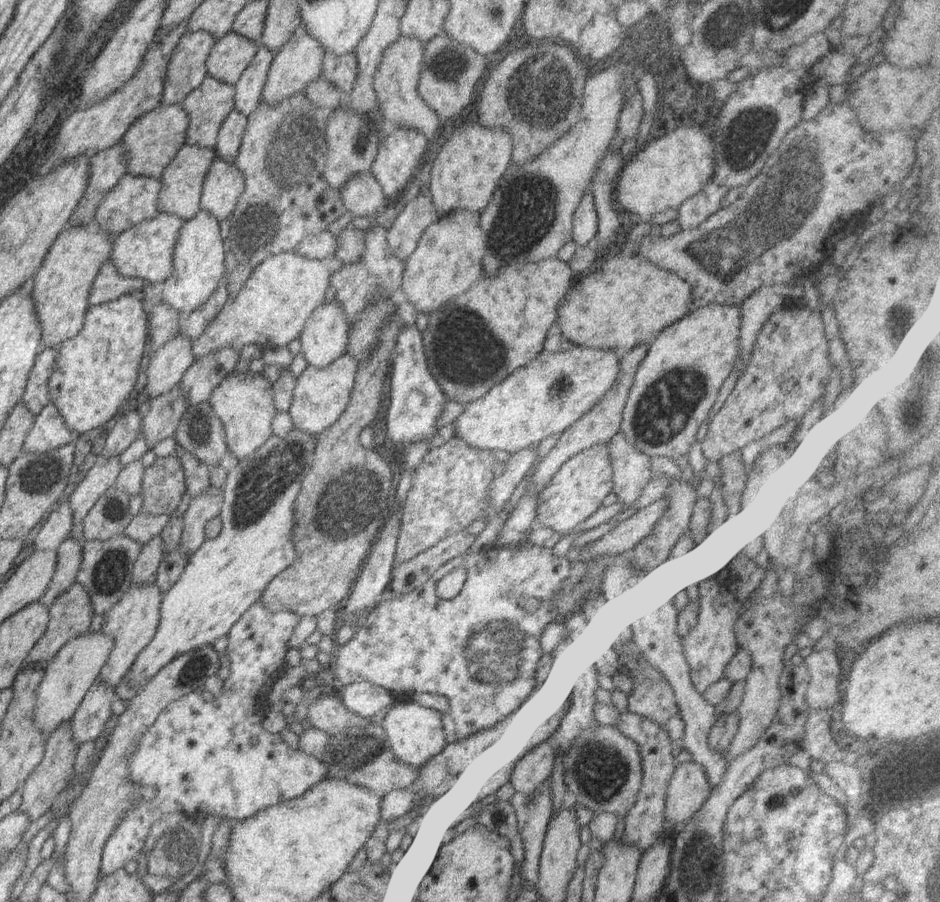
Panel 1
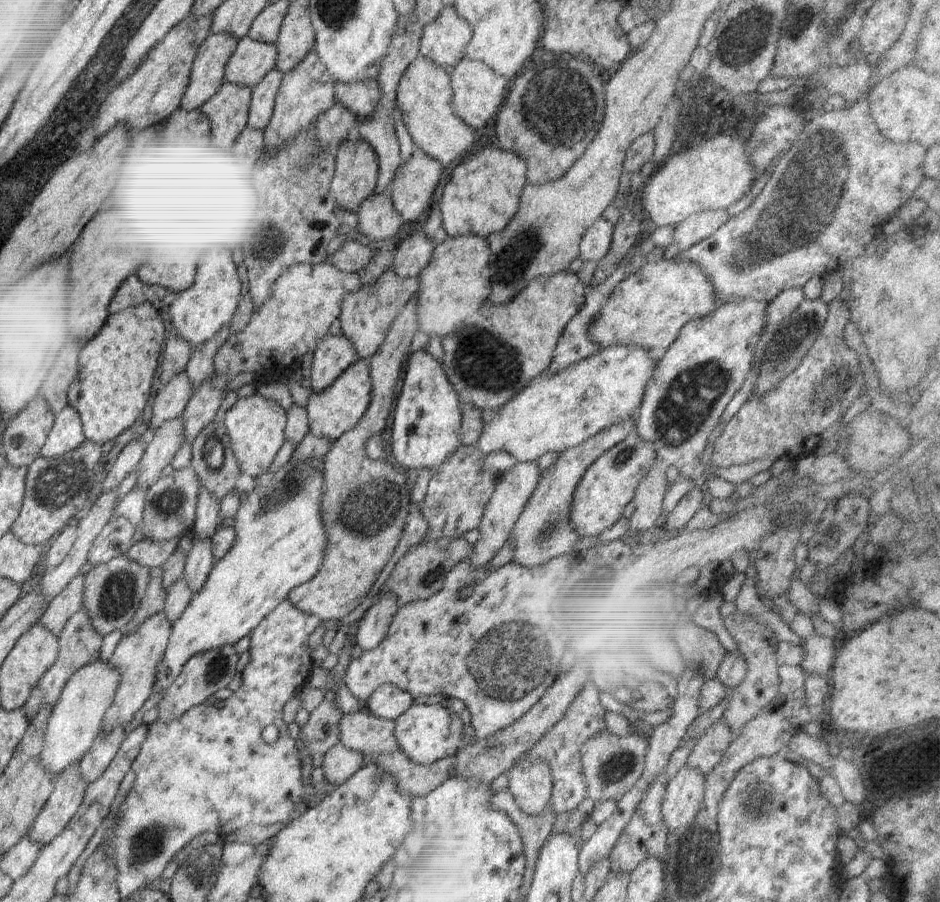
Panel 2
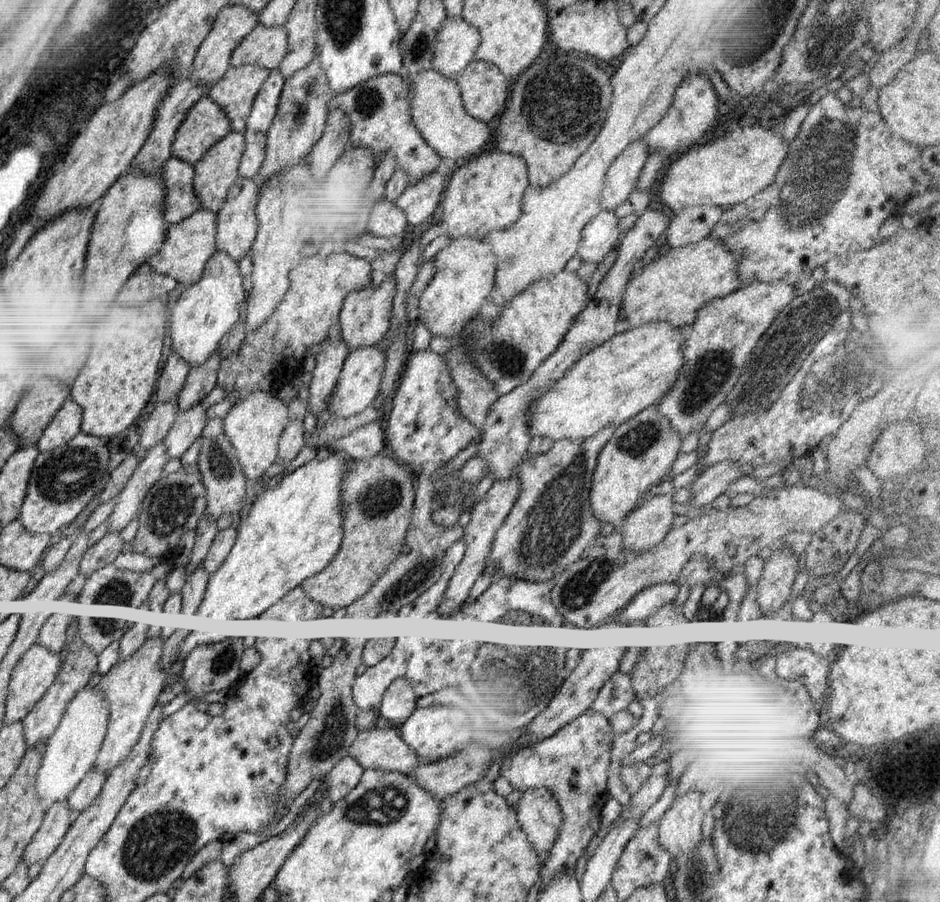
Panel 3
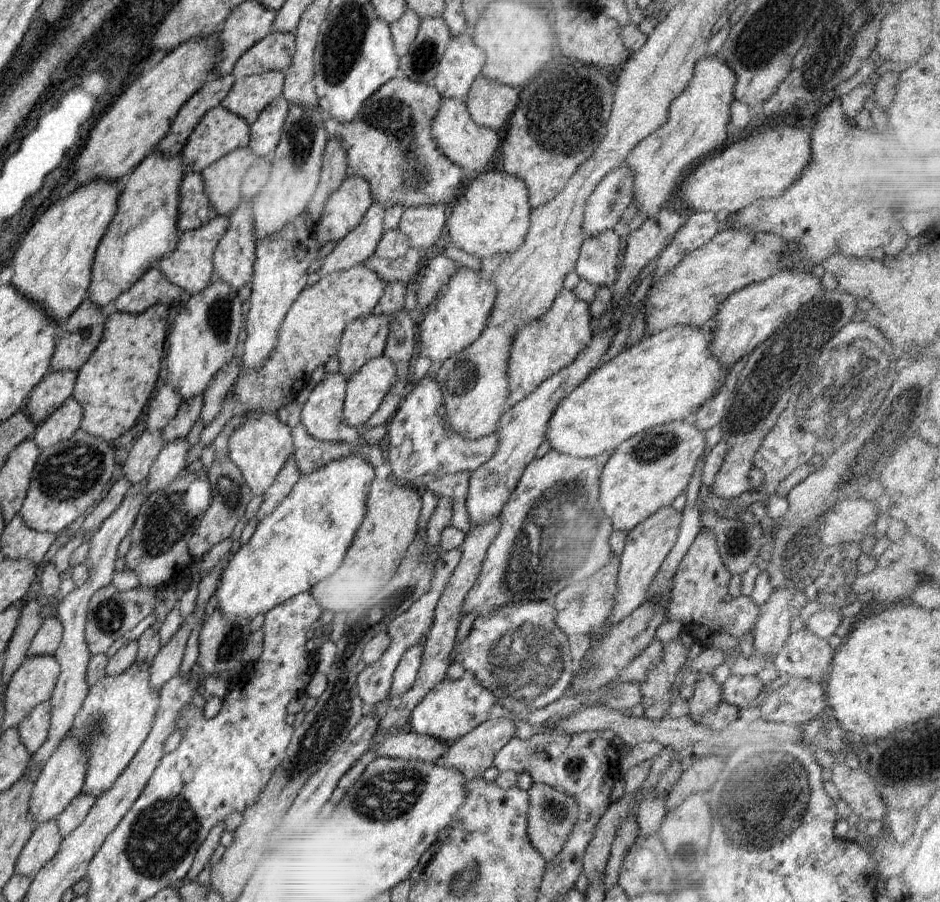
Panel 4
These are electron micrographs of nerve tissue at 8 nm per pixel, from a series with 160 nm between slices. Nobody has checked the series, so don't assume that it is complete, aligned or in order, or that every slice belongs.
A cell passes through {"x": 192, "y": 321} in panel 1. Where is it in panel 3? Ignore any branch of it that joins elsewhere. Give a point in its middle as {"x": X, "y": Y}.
{"x": 201, "y": 381}

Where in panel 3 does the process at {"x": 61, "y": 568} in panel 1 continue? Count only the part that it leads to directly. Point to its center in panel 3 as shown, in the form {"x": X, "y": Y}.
{"x": 54, "y": 635}

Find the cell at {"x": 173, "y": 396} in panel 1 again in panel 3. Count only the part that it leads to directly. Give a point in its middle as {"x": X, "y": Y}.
{"x": 128, "y": 506}

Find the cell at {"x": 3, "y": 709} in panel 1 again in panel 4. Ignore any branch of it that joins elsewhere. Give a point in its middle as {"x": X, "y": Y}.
{"x": 8, "y": 762}

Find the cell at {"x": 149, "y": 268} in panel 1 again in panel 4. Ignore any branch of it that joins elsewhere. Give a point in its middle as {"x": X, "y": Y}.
{"x": 191, "y": 268}

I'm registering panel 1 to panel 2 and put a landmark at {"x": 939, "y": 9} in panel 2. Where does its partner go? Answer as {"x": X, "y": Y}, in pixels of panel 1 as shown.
{"x": 928, "y": 0}

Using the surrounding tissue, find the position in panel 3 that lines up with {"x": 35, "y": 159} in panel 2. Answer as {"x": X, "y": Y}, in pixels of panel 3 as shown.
{"x": 35, "y": 146}

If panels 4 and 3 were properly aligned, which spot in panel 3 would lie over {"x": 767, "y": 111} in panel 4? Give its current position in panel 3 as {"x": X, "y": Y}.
{"x": 767, "y": 106}

